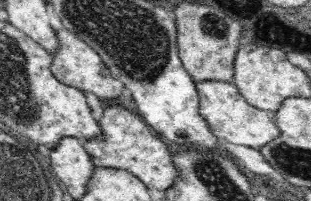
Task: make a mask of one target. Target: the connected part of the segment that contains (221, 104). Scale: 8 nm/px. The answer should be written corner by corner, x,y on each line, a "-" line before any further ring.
196,82
196,89
200,95
200,113
208,119
212,132
223,143
247,146
260,151
282,136
282,129
272,114
252,106
234,83

